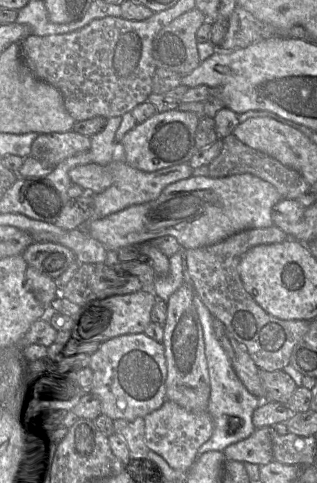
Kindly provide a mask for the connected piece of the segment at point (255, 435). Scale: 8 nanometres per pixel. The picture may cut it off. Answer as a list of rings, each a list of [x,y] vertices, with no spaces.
[[[258,427],[255,428],[253,433],[247,438],[240,440],[227,446],[223,453],[228,460],[235,460],[239,462],[249,462],[252,464],[264,465],[273,461],[272,453],[272,437],[275,431],[270,431],[269,427]]]

